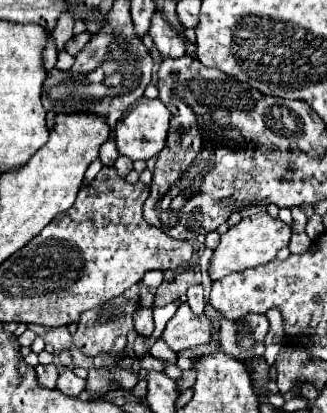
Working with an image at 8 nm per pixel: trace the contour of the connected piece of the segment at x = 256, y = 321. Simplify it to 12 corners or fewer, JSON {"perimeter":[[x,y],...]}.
{"perimeter":[[247,315],[255,341],[263,341],[269,331],[265,315]]}

